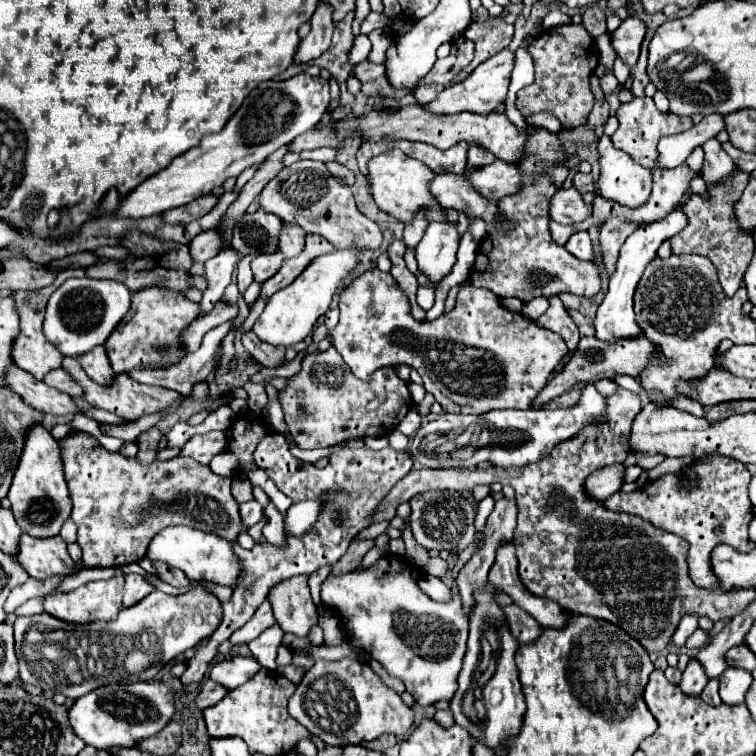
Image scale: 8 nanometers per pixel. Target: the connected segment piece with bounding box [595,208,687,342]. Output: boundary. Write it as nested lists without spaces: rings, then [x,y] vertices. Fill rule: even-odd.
[[[673,210],[667,218],[655,220],[655,222],[647,222],[641,224],[621,246],[621,256],[617,262],[617,270],[609,280],[609,290],[597,310],[597,318],[595,318],[595,336],[599,340],[605,342],[613,342],[617,338],[627,338],[627,336],[639,336],[639,326],[635,322],[635,310],[633,310],[633,296],[635,296],[635,286],[639,284],[639,278],[643,276],[643,270],[647,268],[647,264],[657,256],[657,248],[673,238],[677,232],[681,232],[687,226],[687,216],[685,212]]]

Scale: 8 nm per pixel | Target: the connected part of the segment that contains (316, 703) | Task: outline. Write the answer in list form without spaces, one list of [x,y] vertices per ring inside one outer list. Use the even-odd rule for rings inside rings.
[[[343,658],[337,662],[317,660],[297,684],[295,694],[289,700],[289,714],[303,724],[311,734],[319,736],[329,746],[345,746],[345,744],[361,744],[365,740],[375,740],[381,734],[395,734],[405,736],[413,726],[413,710],[403,704],[401,696],[387,688],[379,676],[371,670],[367,662]]]

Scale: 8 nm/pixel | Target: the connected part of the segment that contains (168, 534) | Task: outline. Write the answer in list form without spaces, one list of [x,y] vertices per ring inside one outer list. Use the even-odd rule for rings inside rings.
[[[169,526],[163,528],[155,540],[151,540],[151,546],[147,548],[149,560],[161,560],[173,568],[179,568],[187,574],[189,580],[207,580],[219,586],[237,586],[239,576],[239,560],[231,550],[231,544],[215,534],[207,534],[189,526]]]

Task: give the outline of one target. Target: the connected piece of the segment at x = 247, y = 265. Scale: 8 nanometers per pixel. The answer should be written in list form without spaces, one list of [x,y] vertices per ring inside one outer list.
[[[246,256],[238,263],[237,285],[241,295],[254,281],[251,270],[251,262],[254,258],[255,256]]]

